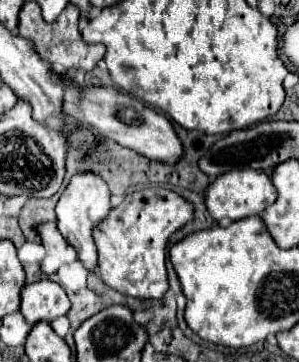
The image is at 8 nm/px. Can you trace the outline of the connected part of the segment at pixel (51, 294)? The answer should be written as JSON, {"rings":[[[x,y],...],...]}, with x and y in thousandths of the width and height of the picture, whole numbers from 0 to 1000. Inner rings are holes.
{"rings":[[[144,768],[110,785],[84,785],[70,801],[70,867],[90,895],[124,895],[137,884],[171,890],[191,873],[224,867],[237,834],[204,785]]]}

